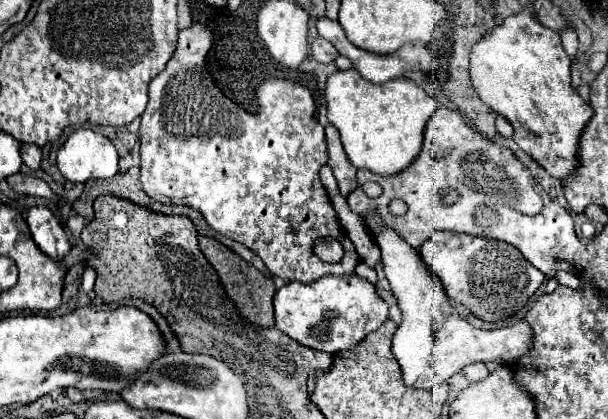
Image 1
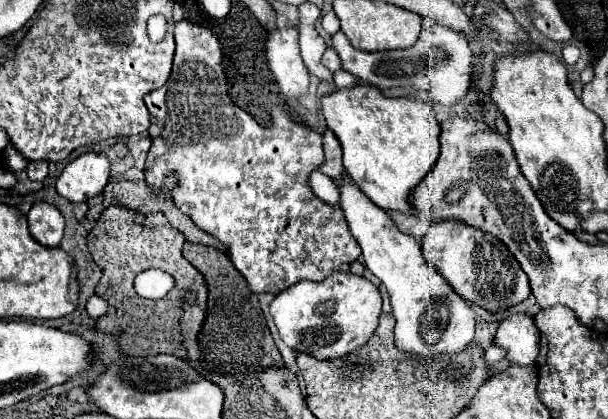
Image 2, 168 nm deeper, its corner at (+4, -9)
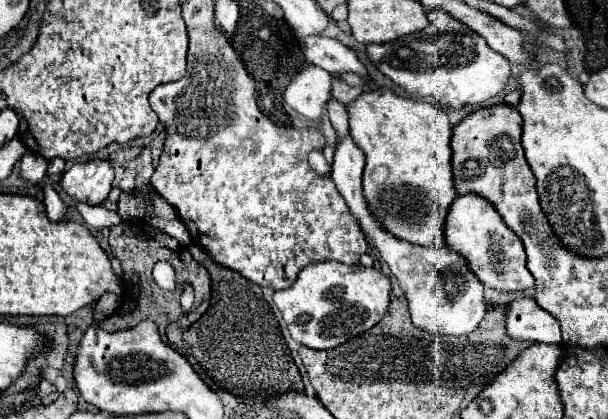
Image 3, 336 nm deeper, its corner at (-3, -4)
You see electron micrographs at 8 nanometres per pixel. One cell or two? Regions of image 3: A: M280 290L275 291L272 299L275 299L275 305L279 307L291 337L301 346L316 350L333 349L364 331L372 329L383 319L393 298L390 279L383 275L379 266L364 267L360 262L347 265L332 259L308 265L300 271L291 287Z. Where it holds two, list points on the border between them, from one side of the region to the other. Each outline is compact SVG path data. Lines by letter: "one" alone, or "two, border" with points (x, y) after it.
A: one

